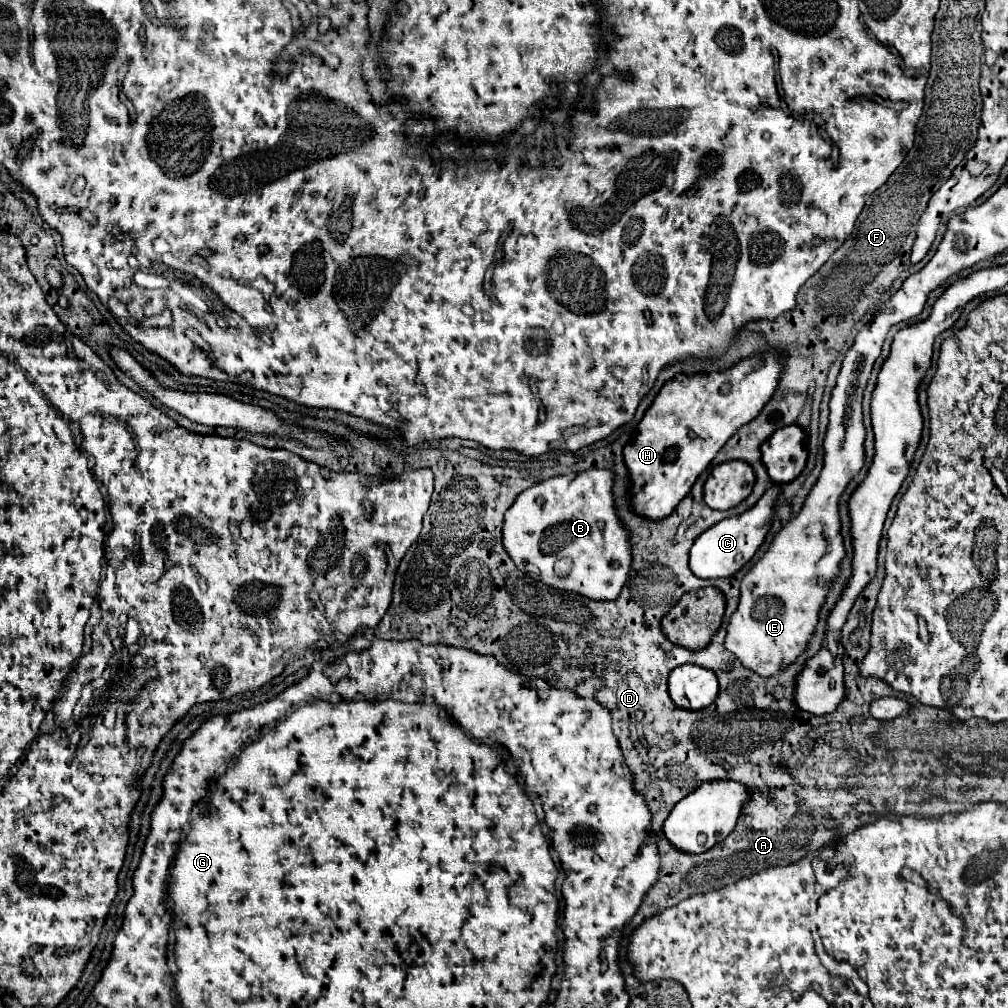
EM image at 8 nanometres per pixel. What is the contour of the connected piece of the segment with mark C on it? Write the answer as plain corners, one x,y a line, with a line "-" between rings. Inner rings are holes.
772,485
760,497
758,505
750,507
742,515
722,519
720,523
706,529
690,549
690,569
694,571
694,575
700,579
720,579
720,577
732,577
736,571
740,571
754,557
758,547
764,543
764,537
774,521
774,507
778,495
780,495
780,485

